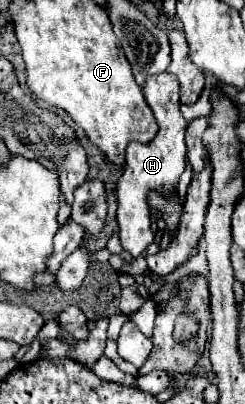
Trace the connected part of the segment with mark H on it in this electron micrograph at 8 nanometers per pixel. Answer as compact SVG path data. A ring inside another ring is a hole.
M164 71L150 75L146 83L142 85L144 99L150 105L156 123L160 127L158 135L154 141L148 145L140 143L130 143L128 153L126 153L126 165L122 171L122 177L118 181L118 225L120 225L120 241L126 251L132 253L132 257L138 257L152 241L152 221L150 221L150 207L146 203L148 191L158 189L164 193L172 193L178 185L178 177L182 175L186 167L186 143L184 143L184 133L186 133L186 119L180 113L180 83L176 75Z

